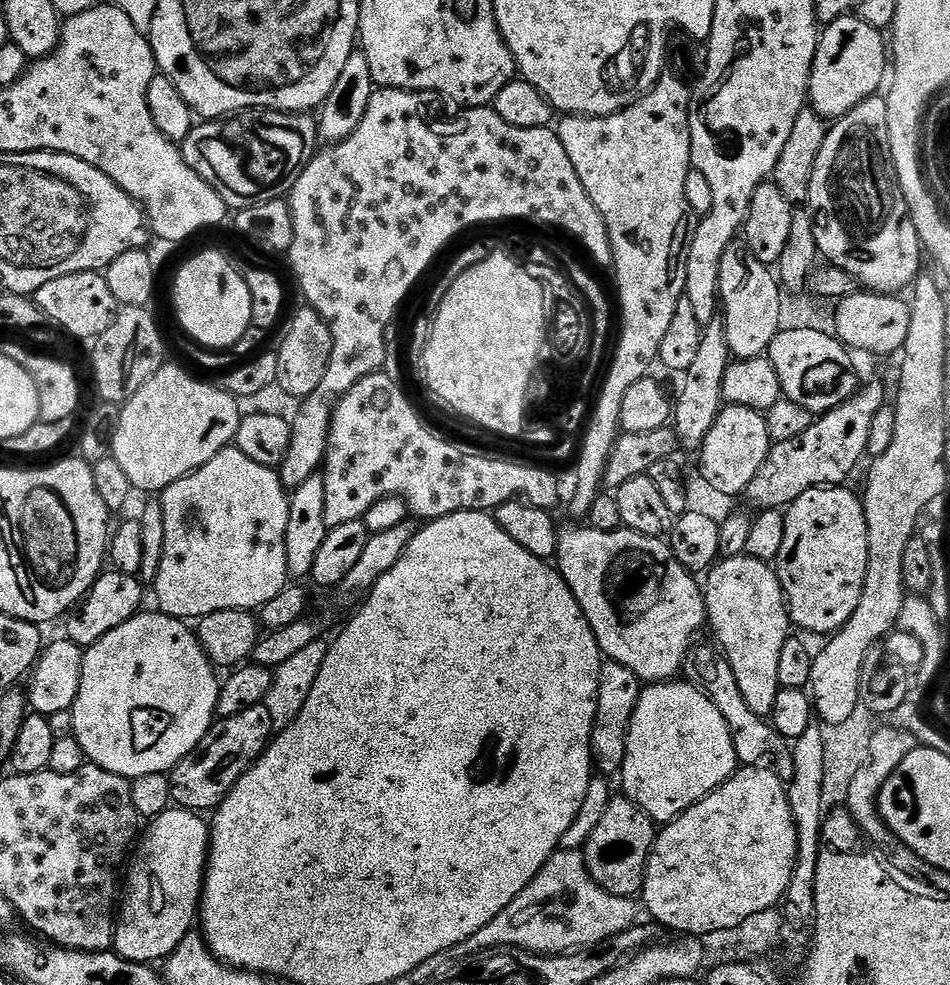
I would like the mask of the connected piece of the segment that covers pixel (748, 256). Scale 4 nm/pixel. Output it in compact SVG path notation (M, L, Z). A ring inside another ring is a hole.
M733 244L727 248L719 263L717 295L720 301L724 329L726 330L729 353L739 360L749 360L752 357L765 355L780 329L783 295L775 273L767 265L760 263L746 246Z

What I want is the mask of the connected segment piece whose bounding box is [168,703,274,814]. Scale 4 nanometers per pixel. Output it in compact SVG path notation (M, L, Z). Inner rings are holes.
M262 703L258 706L250 706L250 710L242 710L242 714L234 714L217 719L211 730L198 742L198 746L182 762L178 762L168 776L168 781L172 787L172 804L187 808L197 814L207 813L209 810L215 810L218 805L230 794L230 790L242 778L242 774L262 755L269 744L274 739L274 729L270 710Z

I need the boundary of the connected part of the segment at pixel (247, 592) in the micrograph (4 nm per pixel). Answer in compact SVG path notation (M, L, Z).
M234 446L224 448L210 462L206 462L198 470L194 470L189 476L183 476L178 482L174 482L165 488L159 497L158 503L162 506L164 517L166 518L166 546L162 550L162 566L158 570L154 587L156 587L156 600L159 611L166 616L174 616L177 620L185 622L199 621L200 617L208 616L210 613L217 613L218 610L242 609L244 611L259 610L266 602L276 598L284 588L289 585L288 572L292 576L311 577L314 557L318 555L318 549L322 547L322 542L326 542L328 527L326 526L326 486L323 475L317 474L306 478L300 488L291 493L292 505L288 500L288 490L281 482L279 473L270 467L262 466L246 457Z

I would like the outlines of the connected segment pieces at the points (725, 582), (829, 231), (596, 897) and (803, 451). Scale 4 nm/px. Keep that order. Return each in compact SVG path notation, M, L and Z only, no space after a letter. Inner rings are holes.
M745 554L729 560L721 559L707 573L706 579L708 581L703 581L702 591L707 627L709 629L712 627L716 631L715 643L730 662L730 670L734 670L734 678L738 678L738 690L742 690L742 698L746 698L746 706L750 706L754 714L765 718L771 717L774 698L778 698L781 689L778 682L778 662L782 655L782 646L786 646L790 635L788 606L780 579L776 576L776 569L771 563L756 560Z
M877 94L866 98L858 106L854 106L854 110L850 110L839 120L835 121L829 127L826 142L822 142L822 150L818 154L818 158L814 162L814 174L810 178L810 186L808 187L808 203L807 211L812 217L812 233L816 239L816 251L821 257L824 256L829 265L836 265L844 268L860 286L863 286L870 292L882 292L885 294L900 294L911 289L916 282L916 277L921 275L920 256L922 257L922 245L918 238L918 230L914 230L914 222L908 213L906 206L906 198L902 198L902 190L896 181L896 174L892 171L892 151L888 145L888 123L886 122L886 99L883 95Z
M557 850L546 866L542 866L534 882L530 882L494 922L482 926L478 934L453 948L450 956L453 961L463 960L465 956L475 956L490 948L524 948L541 954L567 954L591 948L635 925L636 904L635 899L602 890L588 874L583 851Z
M867 384L857 390L845 404L839 404L834 410L813 419L806 434L790 438L790 442L772 445L762 470L758 470L746 493L747 499L757 504L757 509L784 510L802 494L806 494L806 490L840 486L847 481L844 479L859 466L860 459L865 459L870 426L873 425L875 414L886 404L883 386Z

